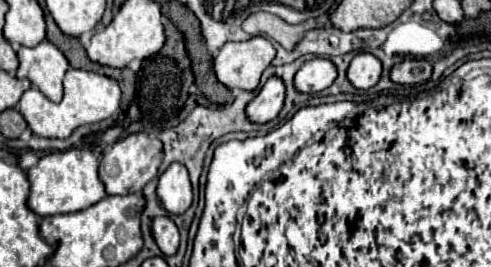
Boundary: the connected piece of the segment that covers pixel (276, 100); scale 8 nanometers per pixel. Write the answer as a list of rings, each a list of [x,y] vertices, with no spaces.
[[[272,76],[260,88],[260,92],[246,104],[246,118],[252,124],[266,124],[274,120],[284,104],[284,84],[280,78]]]

